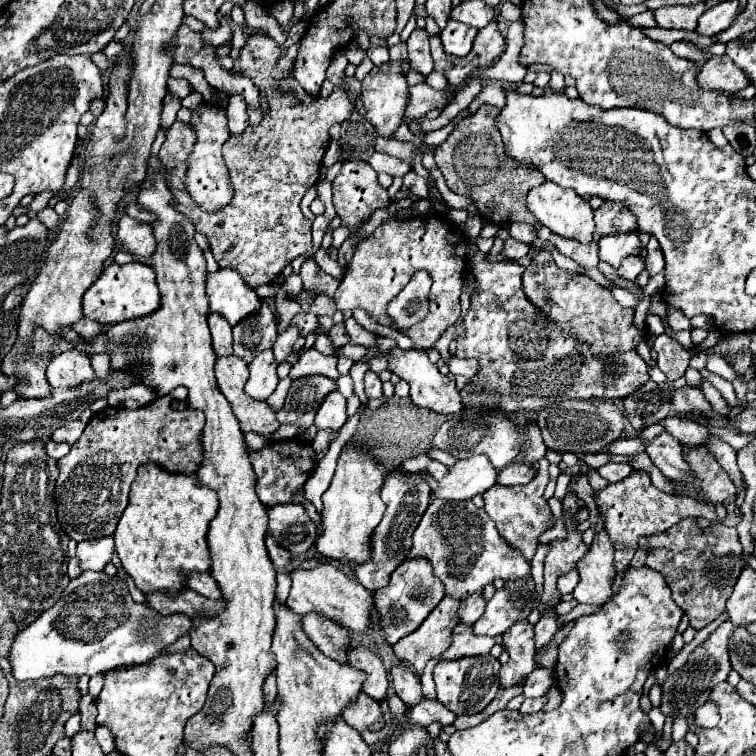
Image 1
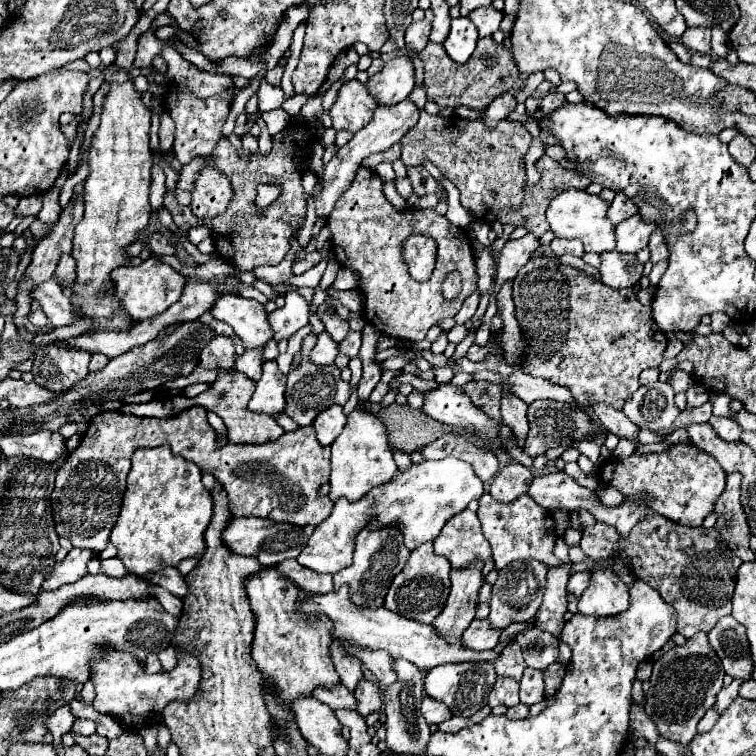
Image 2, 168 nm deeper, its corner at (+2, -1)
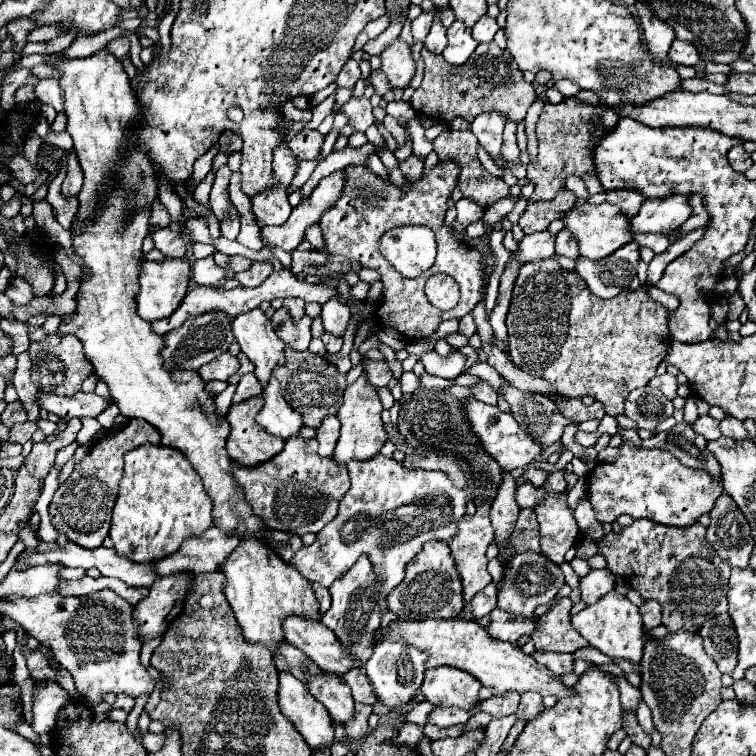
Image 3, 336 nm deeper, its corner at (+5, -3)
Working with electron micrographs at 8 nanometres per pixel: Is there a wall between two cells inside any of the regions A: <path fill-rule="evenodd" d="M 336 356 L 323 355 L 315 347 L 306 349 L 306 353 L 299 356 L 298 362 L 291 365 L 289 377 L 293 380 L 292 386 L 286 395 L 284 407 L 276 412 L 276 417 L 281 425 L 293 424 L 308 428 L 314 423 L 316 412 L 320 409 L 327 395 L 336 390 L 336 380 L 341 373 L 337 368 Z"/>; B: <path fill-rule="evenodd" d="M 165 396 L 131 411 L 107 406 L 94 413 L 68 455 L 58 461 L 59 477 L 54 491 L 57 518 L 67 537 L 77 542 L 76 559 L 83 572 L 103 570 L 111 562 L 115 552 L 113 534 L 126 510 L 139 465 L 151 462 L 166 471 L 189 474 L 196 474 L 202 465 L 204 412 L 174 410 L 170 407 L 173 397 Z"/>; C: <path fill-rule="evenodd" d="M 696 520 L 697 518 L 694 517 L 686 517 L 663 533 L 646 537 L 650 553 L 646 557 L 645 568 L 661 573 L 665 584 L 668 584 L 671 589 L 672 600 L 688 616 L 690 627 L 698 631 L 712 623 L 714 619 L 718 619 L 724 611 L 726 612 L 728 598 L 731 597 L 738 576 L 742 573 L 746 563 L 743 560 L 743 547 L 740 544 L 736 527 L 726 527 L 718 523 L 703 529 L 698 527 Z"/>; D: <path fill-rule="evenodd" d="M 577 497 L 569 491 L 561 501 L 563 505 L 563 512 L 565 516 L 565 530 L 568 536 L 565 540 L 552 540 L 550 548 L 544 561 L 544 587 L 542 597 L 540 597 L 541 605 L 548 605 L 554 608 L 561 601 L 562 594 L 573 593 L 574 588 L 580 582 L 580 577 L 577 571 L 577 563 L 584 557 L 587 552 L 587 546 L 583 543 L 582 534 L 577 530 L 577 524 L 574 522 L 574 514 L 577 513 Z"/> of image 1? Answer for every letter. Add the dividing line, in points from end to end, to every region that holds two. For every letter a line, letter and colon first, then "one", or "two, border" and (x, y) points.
A: two, border (293, 380), (308, 374), (323, 374), (335, 380)
B: two, border (112, 536), (106, 535), (100, 538), (77, 542)
C: one
D: two, border (576, 568), (565, 572), (556, 581), (557, 590), (561, 594)

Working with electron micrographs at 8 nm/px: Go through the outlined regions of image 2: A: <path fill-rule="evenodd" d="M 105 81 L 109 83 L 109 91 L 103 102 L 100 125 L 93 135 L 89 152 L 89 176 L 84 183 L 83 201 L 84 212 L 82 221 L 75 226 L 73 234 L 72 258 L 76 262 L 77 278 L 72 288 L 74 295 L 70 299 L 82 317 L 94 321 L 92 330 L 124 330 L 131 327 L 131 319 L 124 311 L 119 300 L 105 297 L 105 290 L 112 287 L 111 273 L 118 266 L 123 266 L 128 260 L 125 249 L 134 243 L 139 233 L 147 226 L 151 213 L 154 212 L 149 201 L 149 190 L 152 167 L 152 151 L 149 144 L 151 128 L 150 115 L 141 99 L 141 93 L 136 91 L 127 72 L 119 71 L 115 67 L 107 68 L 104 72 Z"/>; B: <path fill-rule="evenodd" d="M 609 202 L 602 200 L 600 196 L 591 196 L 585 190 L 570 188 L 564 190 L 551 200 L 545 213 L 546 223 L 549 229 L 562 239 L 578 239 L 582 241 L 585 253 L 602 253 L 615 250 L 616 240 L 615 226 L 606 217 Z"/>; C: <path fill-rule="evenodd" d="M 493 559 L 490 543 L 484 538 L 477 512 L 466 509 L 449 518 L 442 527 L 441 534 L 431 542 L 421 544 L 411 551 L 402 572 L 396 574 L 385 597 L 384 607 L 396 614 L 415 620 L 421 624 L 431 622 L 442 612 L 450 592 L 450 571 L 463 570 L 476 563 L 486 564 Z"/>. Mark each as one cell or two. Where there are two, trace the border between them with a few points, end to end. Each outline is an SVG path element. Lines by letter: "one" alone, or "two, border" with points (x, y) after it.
A: one
B: one
C: two, border (431, 542), (433, 551), (443, 556), (451, 568)

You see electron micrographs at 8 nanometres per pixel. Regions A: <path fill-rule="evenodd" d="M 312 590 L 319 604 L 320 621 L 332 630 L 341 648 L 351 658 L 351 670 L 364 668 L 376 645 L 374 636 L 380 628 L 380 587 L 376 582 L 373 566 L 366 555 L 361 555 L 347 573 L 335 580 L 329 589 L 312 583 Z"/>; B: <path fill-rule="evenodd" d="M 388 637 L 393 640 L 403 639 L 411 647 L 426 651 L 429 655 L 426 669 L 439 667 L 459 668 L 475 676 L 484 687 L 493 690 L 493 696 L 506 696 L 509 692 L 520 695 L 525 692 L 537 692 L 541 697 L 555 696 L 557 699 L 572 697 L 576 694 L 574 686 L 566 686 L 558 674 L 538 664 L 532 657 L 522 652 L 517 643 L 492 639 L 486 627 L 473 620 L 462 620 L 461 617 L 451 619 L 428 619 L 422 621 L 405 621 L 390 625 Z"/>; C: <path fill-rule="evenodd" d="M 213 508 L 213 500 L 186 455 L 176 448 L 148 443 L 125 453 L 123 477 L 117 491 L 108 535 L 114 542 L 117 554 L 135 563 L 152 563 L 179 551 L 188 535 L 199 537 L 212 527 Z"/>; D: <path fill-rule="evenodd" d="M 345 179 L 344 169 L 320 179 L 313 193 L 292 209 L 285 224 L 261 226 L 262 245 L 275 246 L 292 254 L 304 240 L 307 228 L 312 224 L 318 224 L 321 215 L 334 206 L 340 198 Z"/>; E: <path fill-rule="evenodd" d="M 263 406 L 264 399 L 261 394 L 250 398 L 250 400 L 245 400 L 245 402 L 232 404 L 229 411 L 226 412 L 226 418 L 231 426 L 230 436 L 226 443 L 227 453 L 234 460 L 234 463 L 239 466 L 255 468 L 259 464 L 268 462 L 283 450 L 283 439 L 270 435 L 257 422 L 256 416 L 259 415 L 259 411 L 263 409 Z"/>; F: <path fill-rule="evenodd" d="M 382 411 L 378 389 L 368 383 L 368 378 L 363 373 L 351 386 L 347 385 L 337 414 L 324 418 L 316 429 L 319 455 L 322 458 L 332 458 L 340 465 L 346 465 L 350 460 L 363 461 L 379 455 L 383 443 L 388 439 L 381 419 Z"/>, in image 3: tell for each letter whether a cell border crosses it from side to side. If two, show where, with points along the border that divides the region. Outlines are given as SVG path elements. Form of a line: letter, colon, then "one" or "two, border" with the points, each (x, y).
A: two, border (328, 589), (331, 603), (320, 615)
B: one
C: one
D: one
E: one
F: two, border (336, 415), (339, 422), (339, 434), (332, 457)

